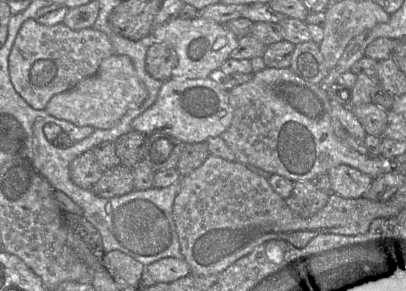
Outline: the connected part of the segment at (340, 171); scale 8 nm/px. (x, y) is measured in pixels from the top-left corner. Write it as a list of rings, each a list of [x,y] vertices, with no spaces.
[[[340,164],[329,171],[331,193],[344,198],[358,198],[368,190],[374,178],[349,165]]]

